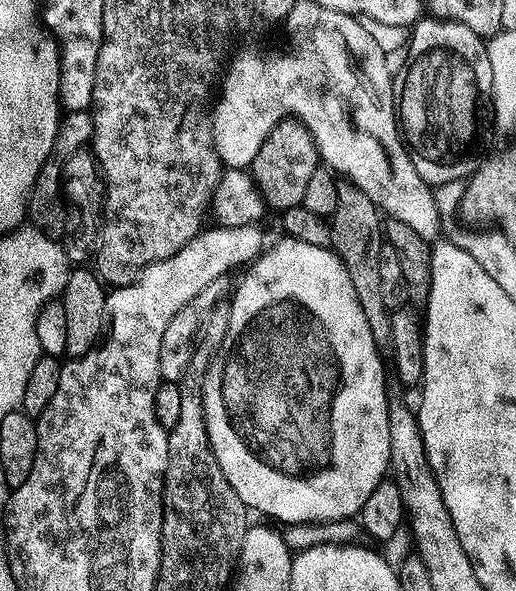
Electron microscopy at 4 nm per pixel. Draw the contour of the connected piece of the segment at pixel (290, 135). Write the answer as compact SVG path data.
M289 118L277 122L266 142L258 146L258 154L254 154L250 165L250 175L265 205L269 209L285 210L302 205L306 185L320 163L320 154L316 151L312 135L299 120Z

